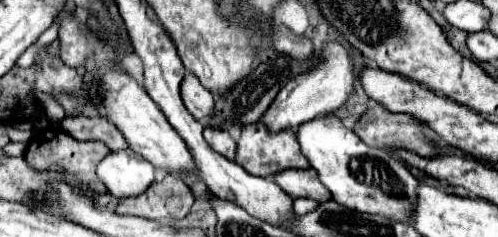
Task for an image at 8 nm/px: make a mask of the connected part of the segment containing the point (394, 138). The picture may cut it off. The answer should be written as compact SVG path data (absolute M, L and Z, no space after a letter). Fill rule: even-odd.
M375 105L373 109L369 109L359 123L353 129L367 145L371 147L379 147L379 149L387 149L393 151L397 147L409 149L421 157L435 157L439 153L439 145L437 145L437 135L435 131L427 129L425 123L421 123L419 119L415 119L413 115L403 115L403 113L391 113L387 111L383 105Z

